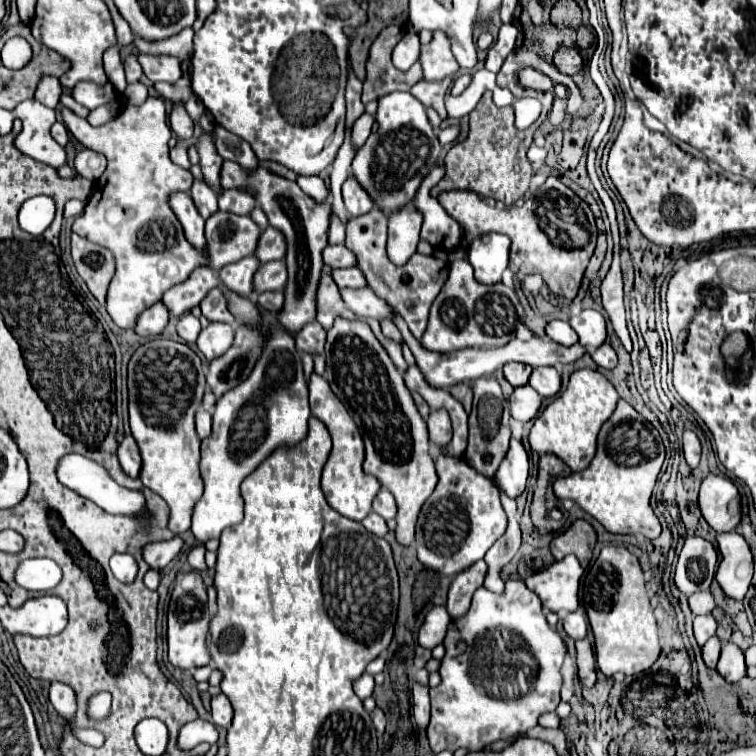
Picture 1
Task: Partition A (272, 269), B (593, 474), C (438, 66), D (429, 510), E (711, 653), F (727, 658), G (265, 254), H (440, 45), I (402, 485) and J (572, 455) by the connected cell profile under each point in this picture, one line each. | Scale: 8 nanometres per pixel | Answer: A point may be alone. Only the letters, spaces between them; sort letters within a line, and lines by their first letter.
A
B
C H
D
E
F
G
I
J

